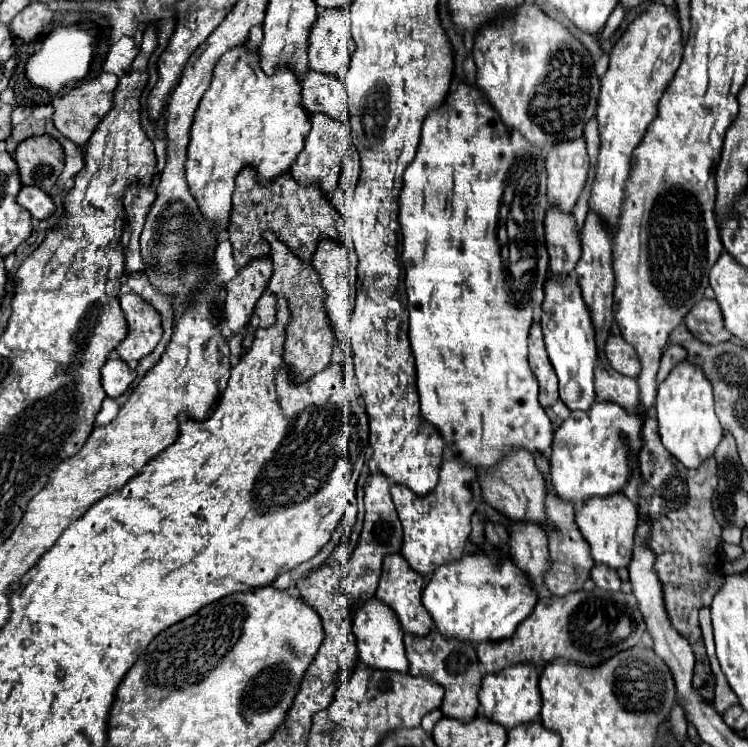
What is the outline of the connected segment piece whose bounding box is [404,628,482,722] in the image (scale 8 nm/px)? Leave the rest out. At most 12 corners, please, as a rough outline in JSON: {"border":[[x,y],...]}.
{"border":[[436,628],[404,634],[412,676],[444,686],[442,714],[472,720],[476,648]]}

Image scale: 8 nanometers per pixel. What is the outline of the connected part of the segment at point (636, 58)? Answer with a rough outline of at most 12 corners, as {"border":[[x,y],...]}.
{"border":[[650,2],[610,52],[590,210],[618,226],[634,148],[682,60]]}

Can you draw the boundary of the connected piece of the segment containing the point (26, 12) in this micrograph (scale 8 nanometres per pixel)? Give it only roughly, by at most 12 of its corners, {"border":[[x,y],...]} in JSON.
{"border":[[30,2],[12,22],[14,38],[32,42],[52,22],[44,2]]}

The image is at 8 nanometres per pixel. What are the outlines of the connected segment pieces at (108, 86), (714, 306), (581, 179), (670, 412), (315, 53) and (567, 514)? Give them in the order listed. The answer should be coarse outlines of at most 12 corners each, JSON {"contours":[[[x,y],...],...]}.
{"contours":[[[118,76],[56,96],[54,126],[78,146],[112,108]],[[700,300],[684,318],[706,344],[732,338],[716,300]],[[584,136],[546,160],[548,202],[570,212],[586,184]],[[690,360],[658,388],[662,444],[686,468],[714,454],[712,384]],[[322,10],[310,68],[342,80],[354,52],[348,10]],[[534,454],[548,494],[544,500],[556,596],[582,590],[594,560],[574,522],[574,504],[552,494],[550,460]]]}

